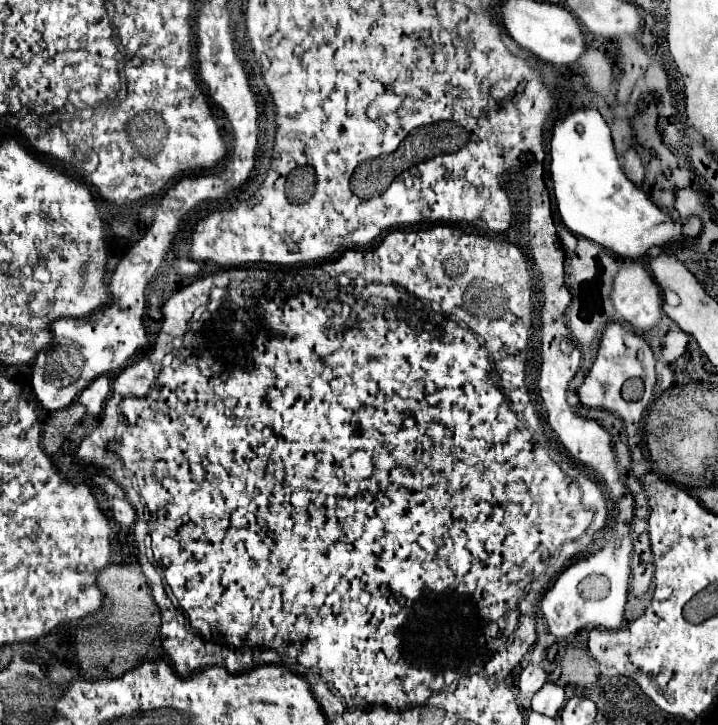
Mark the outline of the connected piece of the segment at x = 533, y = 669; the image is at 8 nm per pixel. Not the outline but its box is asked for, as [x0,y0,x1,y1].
[519,663,547,697]

